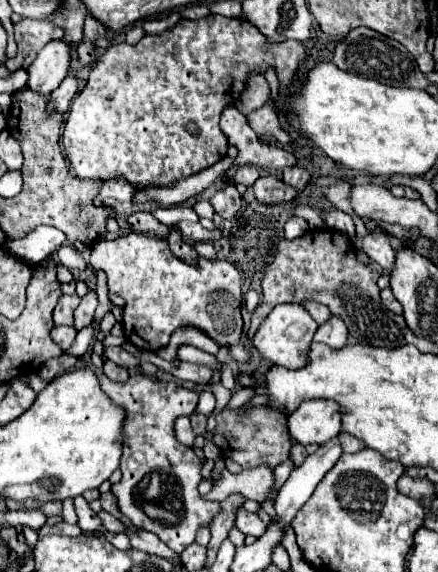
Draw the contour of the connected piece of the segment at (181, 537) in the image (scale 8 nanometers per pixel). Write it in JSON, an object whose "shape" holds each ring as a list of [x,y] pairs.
{"shape":[[[142,373],[132,375],[128,383],[112,383],[106,375],[100,375],[98,379],[100,389],[110,397],[110,401],[126,411],[122,423],[122,481],[112,485],[112,493],[118,497],[118,509],[132,523],[140,523],[140,527],[146,529],[152,527],[168,547],[180,553],[184,547],[194,543],[196,531],[200,527],[208,527],[220,513],[220,503],[202,499],[196,489],[202,481],[200,459],[196,459],[190,447],[178,443],[174,437],[174,419],[194,413],[198,393],[172,381],[160,381]]]}

